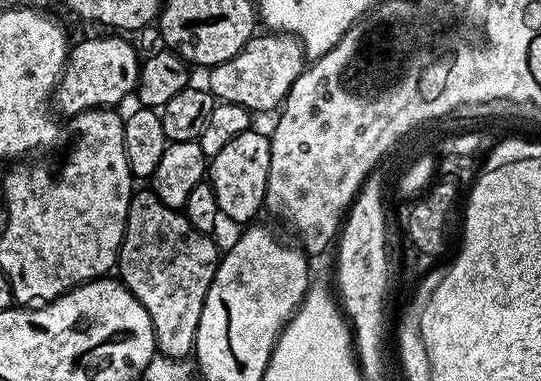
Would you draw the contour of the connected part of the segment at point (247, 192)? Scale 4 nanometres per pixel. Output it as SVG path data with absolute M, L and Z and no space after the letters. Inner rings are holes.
M249 128L243 135L231 139L219 155L211 158L207 165L207 180L215 191L215 199L219 199L221 217L230 217L233 221L254 220L257 212L262 212L267 187L267 171L271 167L271 147L266 134L256 133L256 128Z

